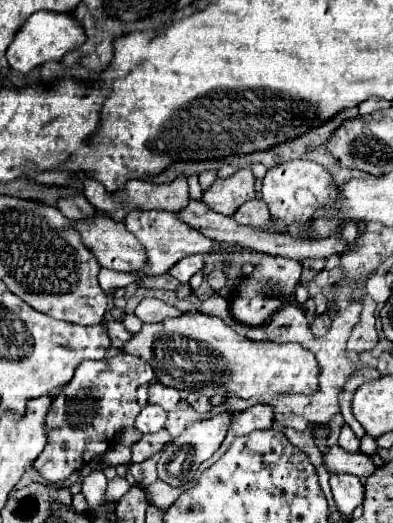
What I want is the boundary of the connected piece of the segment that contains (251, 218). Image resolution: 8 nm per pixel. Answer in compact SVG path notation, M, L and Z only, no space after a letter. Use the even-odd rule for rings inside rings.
M257 198L243 204L243 208L239 208L239 212L235 212L233 218L239 224L247 224L247 226L267 226L271 220L267 204L263 200L257 200Z

